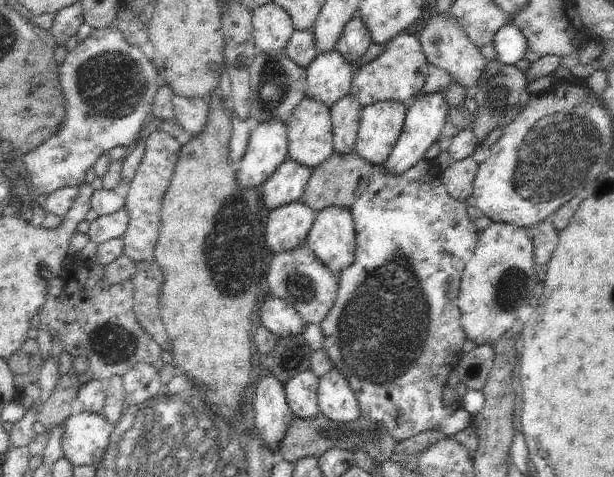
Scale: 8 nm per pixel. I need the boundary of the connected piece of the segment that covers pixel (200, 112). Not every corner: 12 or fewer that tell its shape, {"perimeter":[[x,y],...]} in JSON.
{"perimeter":[[173,96],[174,116],[193,137],[202,134],[210,100]]}

